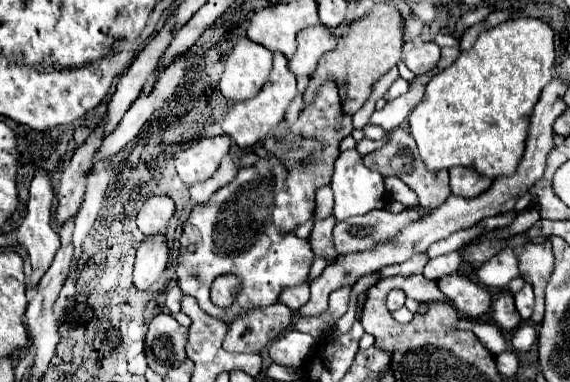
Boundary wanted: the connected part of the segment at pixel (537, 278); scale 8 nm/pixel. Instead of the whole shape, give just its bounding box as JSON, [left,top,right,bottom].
[514,241,554,323]

